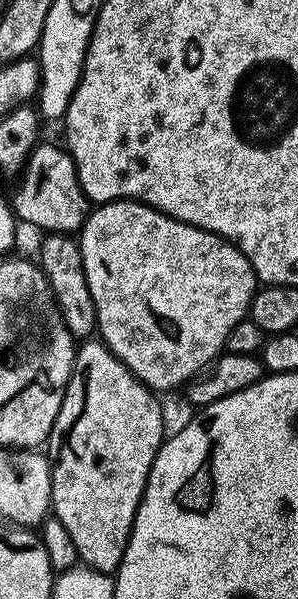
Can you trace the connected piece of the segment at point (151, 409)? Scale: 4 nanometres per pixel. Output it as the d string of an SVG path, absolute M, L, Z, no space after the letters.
M85 339L76 346L75 356L73 359L73 374L69 377L69 382L65 388L63 395L63 403L59 407L59 415L53 424L53 430L49 433L47 442L48 452L51 454L51 468L53 471L53 503L51 506L52 516L59 519L59 523L63 523L63 527L67 527L71 539L75 543L75 551L78 558L84 564L93 568L95 571L116 574L117 568L121 565L123 559L123 551L129 542L131 535L131 527L135 523L135 515L137 508L141 502L141 496L145 494L147 487L147 479L151 475L151 467L155 463L155 455L161 449L161 443L167 436L165 430L165 417L161 414L161 405L157 402L158 394L154 390L147 388L133 374L130 369L117 358L111 350L109 350L105 342L100 339Z

